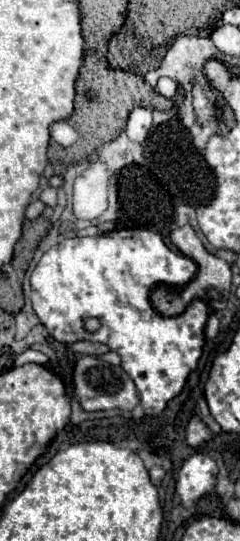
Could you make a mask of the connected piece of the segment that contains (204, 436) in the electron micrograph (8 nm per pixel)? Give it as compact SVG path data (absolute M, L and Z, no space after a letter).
M195 415L187 425L187 443L197 447L197 445L201 445L203 441L209 441L209 439L211 439L211 433L209 433L207 425Z

